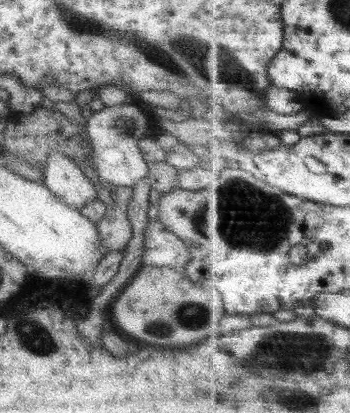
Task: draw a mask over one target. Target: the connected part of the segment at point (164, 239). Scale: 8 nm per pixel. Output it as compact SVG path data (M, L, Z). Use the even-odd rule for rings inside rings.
M158 218L144 230L143 266L170 267L185 272L190 259L188 246Z

